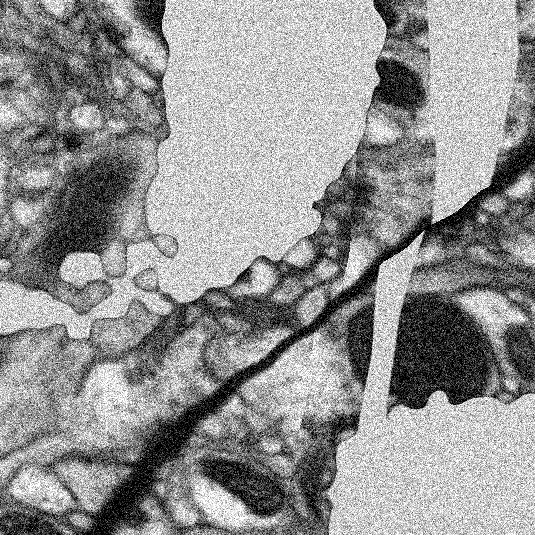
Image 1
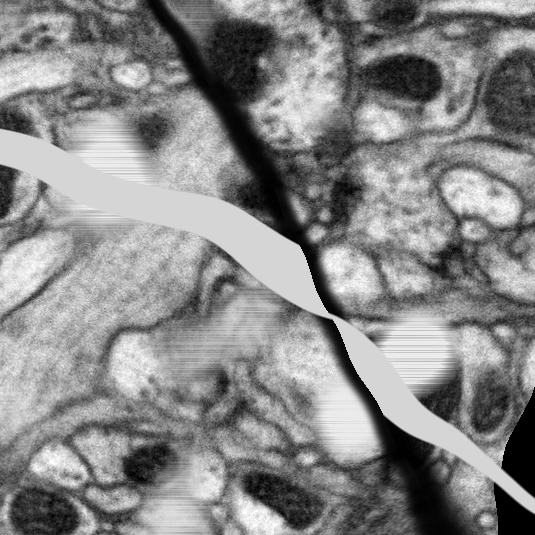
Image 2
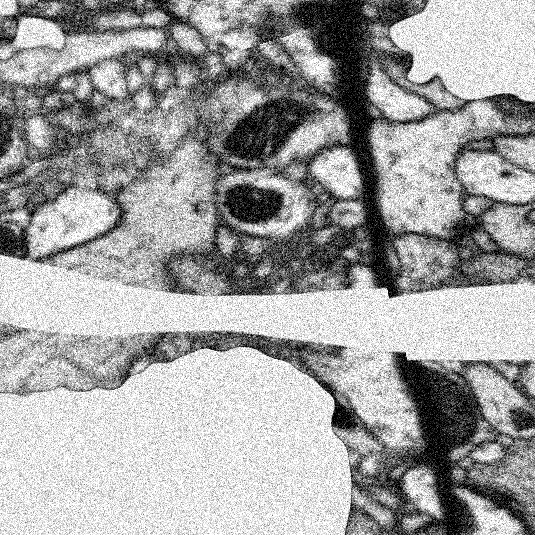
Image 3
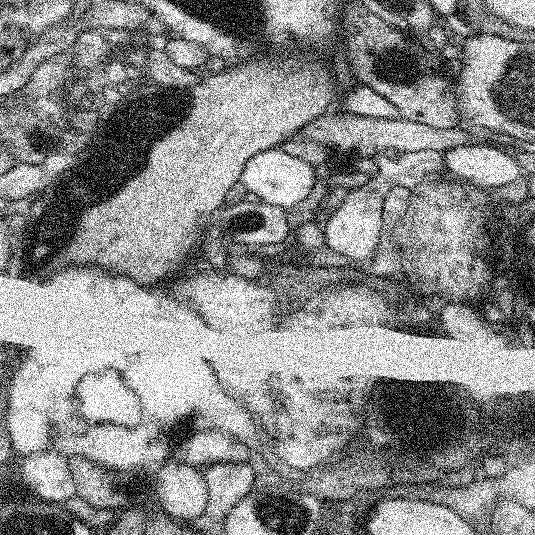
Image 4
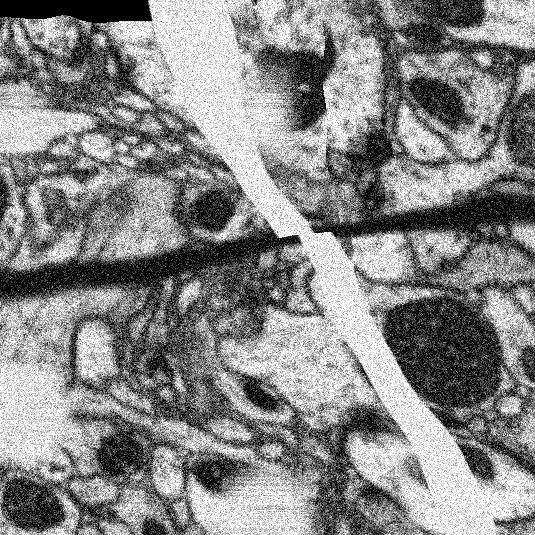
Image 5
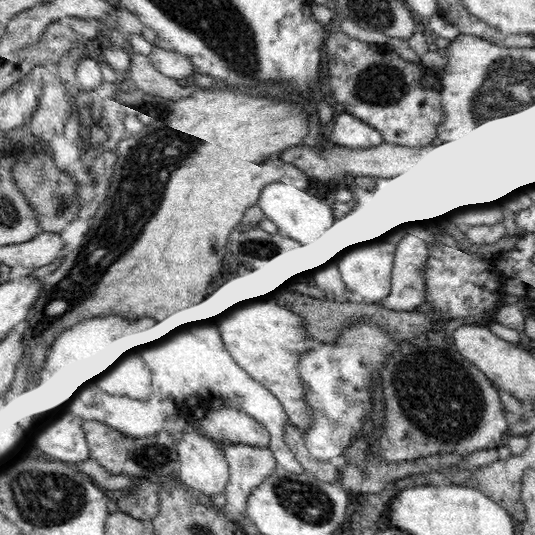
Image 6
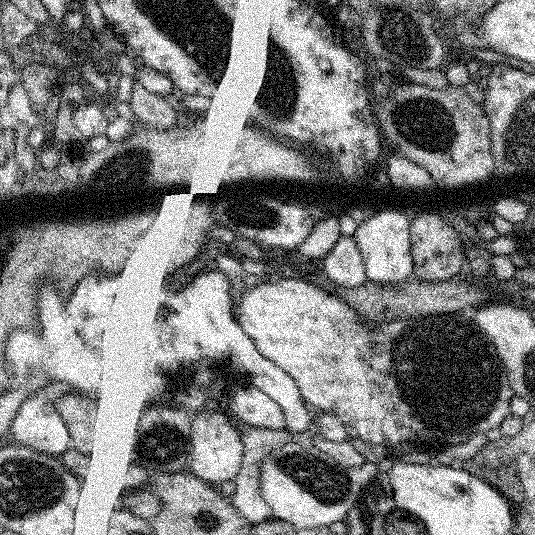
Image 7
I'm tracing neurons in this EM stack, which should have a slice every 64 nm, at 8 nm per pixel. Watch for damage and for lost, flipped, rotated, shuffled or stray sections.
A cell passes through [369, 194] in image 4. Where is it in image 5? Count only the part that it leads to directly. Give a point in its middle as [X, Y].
[373, 245]

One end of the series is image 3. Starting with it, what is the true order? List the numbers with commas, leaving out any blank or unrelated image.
3, 5, 2, 1, 7, 6, 4

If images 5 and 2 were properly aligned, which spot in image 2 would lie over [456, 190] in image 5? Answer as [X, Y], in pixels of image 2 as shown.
[427, 161]

